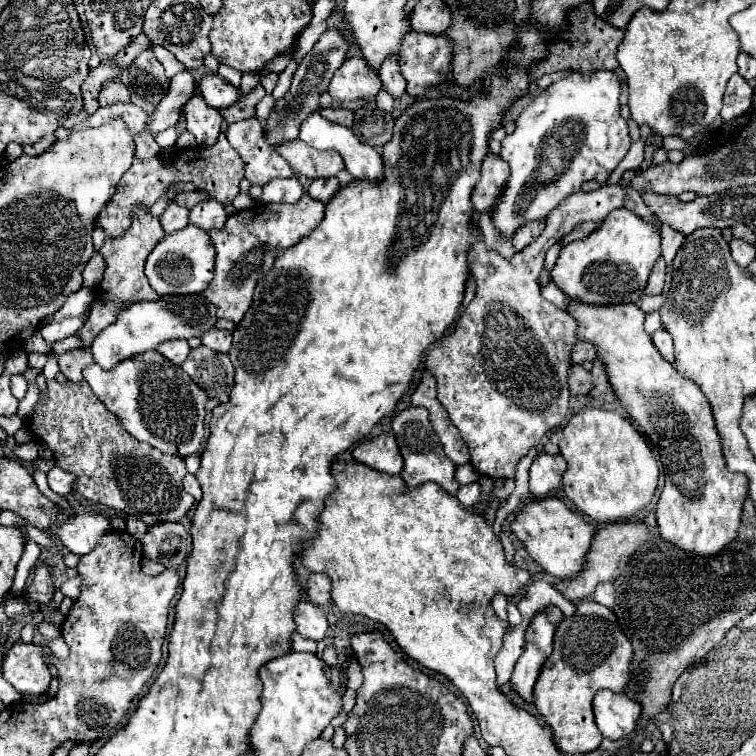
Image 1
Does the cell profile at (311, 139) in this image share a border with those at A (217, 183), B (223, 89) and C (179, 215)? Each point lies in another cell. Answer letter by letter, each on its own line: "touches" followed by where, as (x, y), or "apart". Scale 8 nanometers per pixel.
A: apart
B: apart
C: apart

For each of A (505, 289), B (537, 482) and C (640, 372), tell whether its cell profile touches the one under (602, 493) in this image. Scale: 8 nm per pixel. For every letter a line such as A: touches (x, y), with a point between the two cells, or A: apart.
A: touches (566, 421)
B: touches (565, 468)
C: touches (642, 435)

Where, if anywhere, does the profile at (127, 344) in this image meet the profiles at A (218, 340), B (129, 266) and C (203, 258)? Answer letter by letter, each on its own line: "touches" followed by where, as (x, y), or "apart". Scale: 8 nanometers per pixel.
A: touches (207, 330)
B: touches (119, 314)
C: touches (182, 294)

